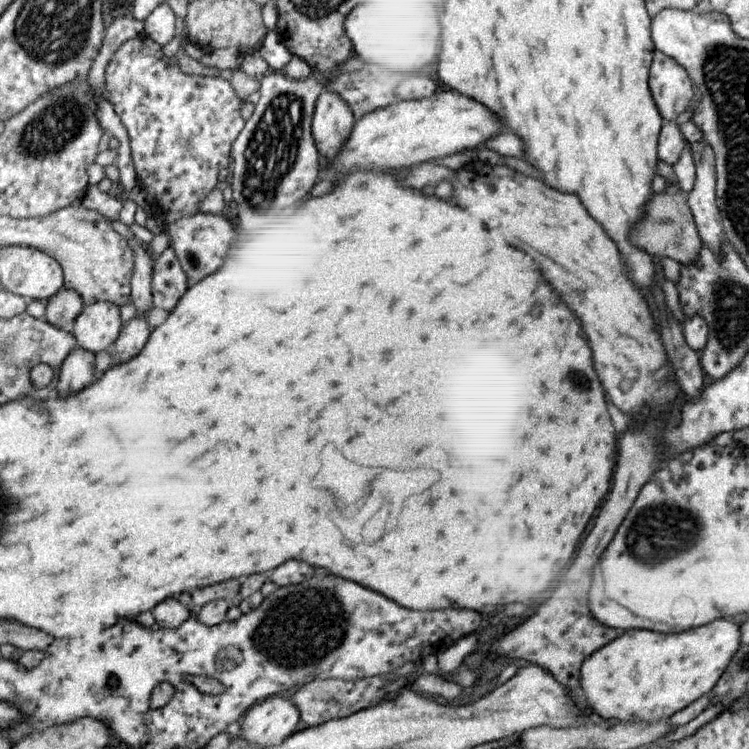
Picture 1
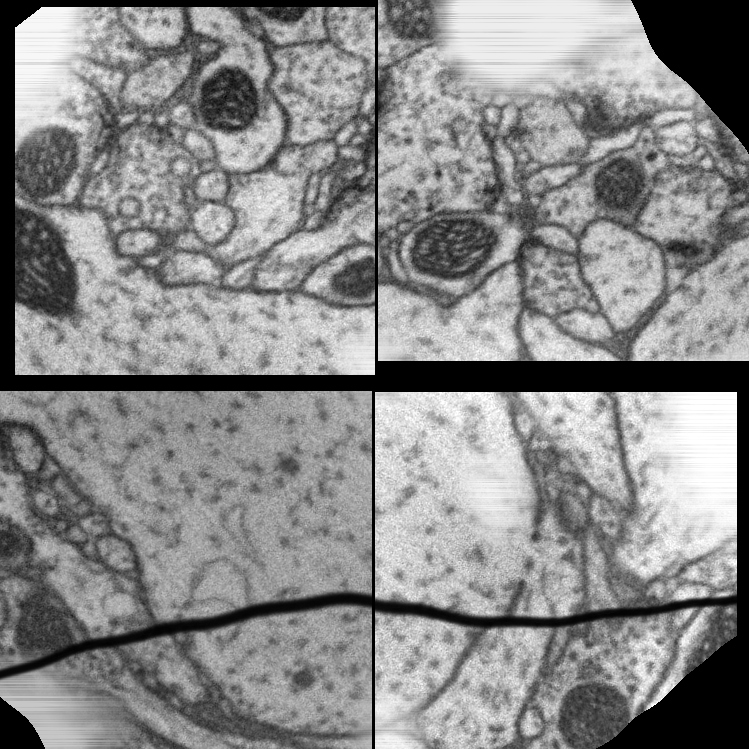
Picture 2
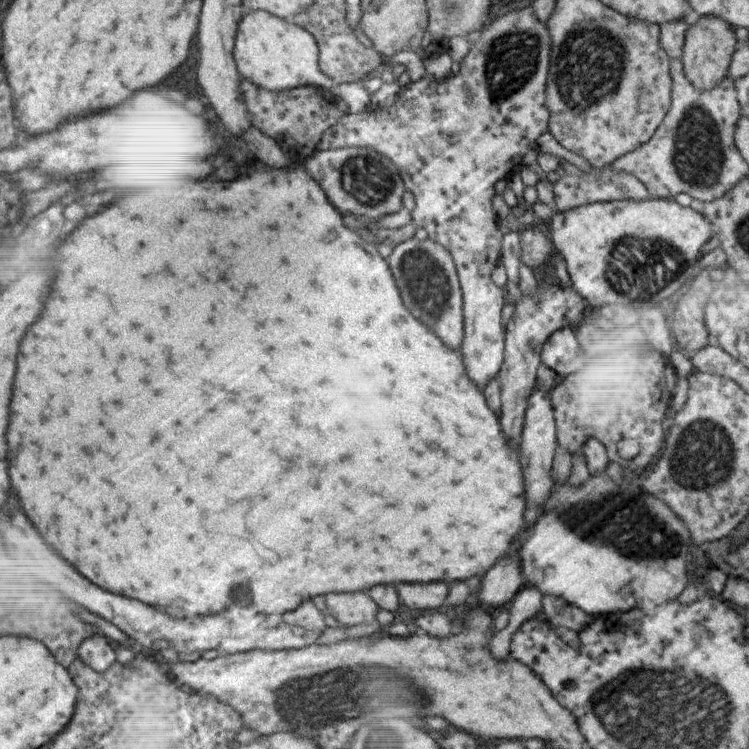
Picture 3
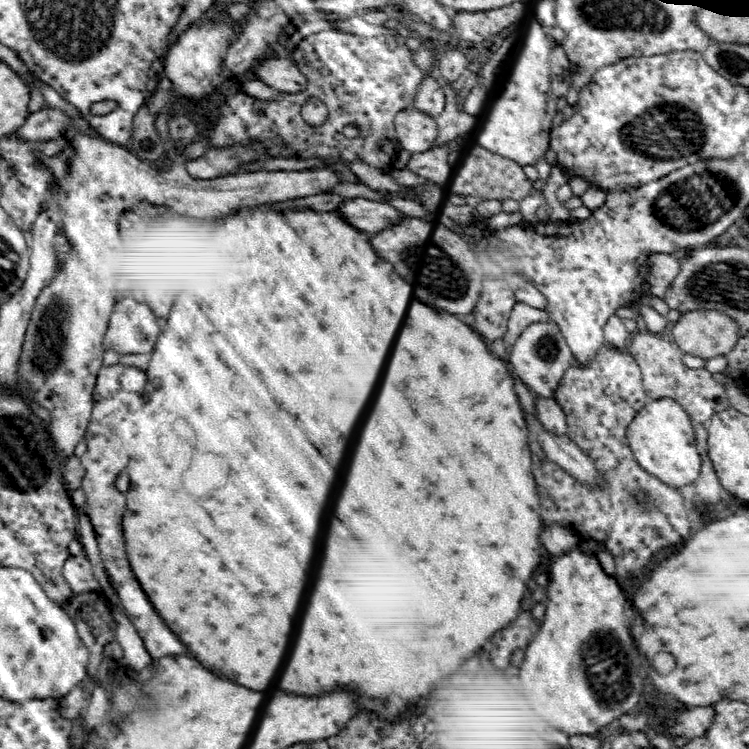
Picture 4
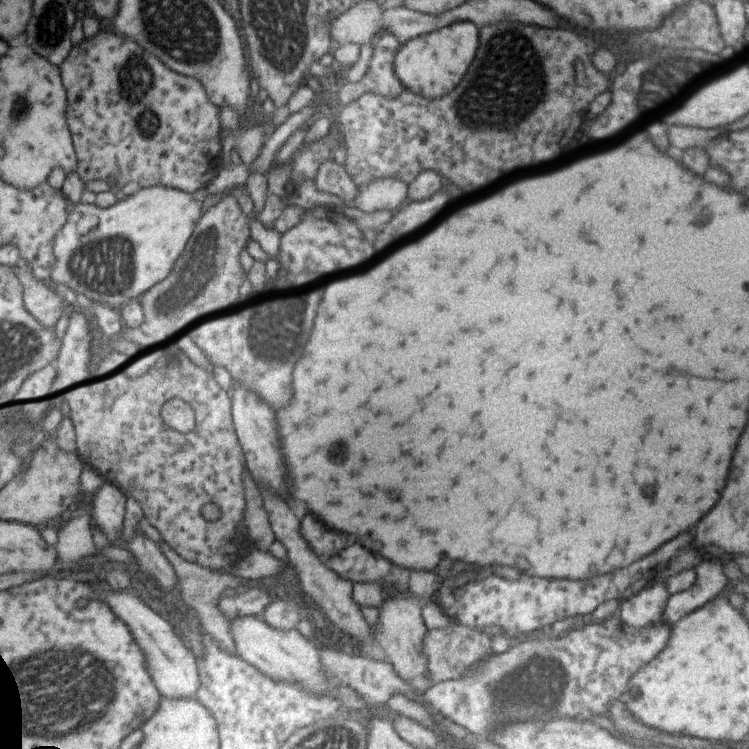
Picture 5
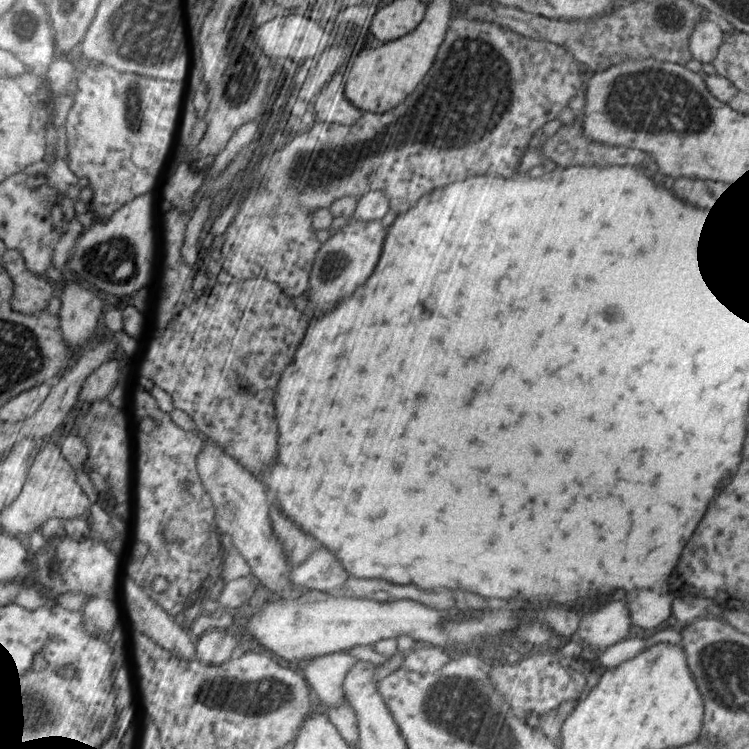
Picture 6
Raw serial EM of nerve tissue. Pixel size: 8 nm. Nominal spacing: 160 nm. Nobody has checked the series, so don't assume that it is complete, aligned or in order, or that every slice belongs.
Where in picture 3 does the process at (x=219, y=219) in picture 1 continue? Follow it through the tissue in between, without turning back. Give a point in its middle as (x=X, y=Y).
(x=425, y=273)

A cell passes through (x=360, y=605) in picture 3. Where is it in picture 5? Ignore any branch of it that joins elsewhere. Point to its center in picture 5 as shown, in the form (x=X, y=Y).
(x=400, y=632)

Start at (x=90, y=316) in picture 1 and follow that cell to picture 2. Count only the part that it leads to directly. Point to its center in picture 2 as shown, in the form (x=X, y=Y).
(x=212, y=221)

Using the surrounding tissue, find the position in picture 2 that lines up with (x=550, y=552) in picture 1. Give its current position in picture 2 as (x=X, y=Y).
(x=288, y=717)

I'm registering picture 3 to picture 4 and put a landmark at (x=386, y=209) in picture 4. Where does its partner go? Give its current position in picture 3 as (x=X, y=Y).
(x=489, y=381)

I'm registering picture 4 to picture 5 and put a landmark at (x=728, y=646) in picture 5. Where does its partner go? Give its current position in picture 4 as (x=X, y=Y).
(x=40, y=658)

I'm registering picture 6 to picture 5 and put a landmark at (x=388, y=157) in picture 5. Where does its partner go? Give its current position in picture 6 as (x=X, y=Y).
(x=345, y=163)

